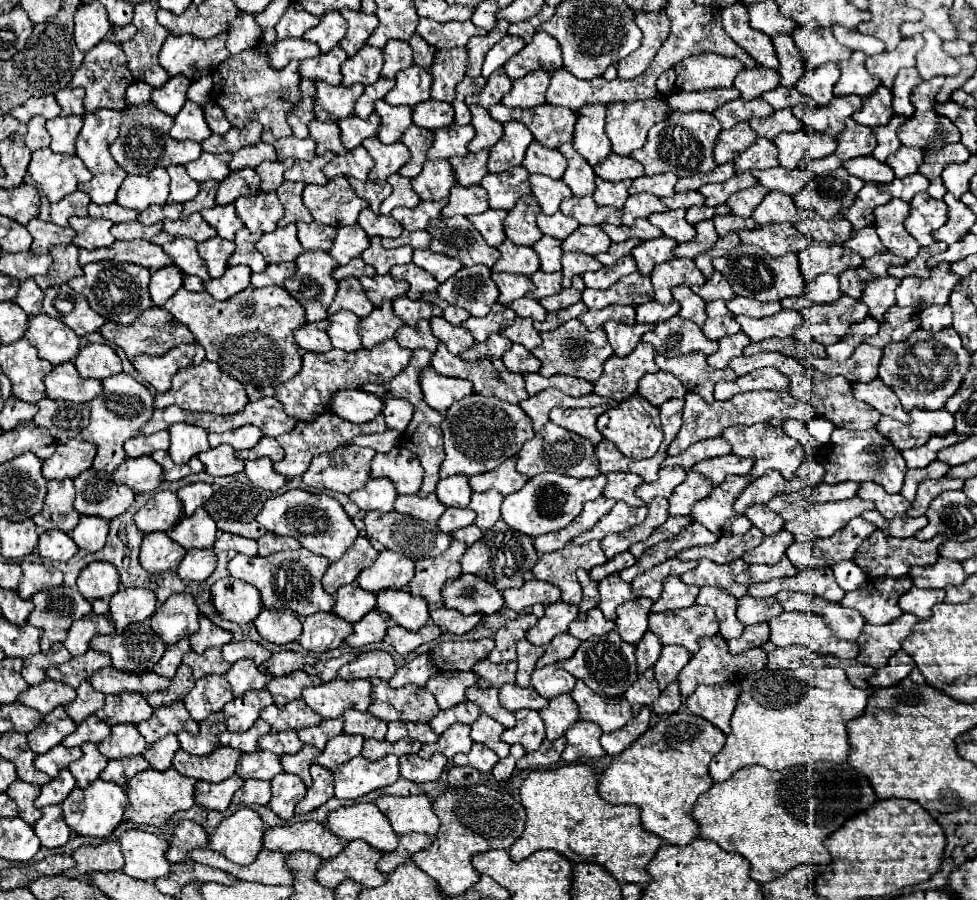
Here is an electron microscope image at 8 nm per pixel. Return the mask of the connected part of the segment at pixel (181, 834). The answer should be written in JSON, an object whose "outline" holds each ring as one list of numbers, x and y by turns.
{"outline":[[182,820,174,828,174,838,168,848,168,860,186,862,190,860,190,850,202,848,202,846,208,846,208,832,190,820]]}

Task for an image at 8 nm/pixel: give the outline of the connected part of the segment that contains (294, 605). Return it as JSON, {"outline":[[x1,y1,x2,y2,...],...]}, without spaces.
{"outline":[[306,548,294,550,294,552,276,552,270,556,242,556,236,554,228,562,230,576,244,580,252,586,256,586,262,594,264,608,286,608,296,612,300,618,306,618,316,612,332,612,334,608,334,596,326,594,320,578,328,568,328,560,324,556,316,556]]}

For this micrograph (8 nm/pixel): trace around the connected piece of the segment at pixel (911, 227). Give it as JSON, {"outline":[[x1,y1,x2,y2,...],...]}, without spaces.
{"outline":[[920,192,918,196,914,196,910,206,912,206,910,216,904,222,906,230,916,238,920,246,934,244,932,232,938,230,942,224,946,224,948,216,944,200,934,200,928,196,928,192]]}

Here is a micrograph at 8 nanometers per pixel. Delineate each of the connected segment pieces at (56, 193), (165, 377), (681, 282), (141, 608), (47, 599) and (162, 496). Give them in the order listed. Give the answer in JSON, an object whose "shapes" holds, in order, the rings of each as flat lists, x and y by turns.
{"shapes":[[[50,148,32,152,28,174,50,202,58,202,62,196,76,192,78,180,86,182,92,178,90,170,78,156,54,154]],[[197,343,182,344,166,352,164,356,138,356,134,368,140,376,156,388,156,392,166,392,170,388,172,376,182,368,199,365,205,360,205,351]],[[674,258,670,262,656,264,652,270,652,286,654,286,654,300,668,304,672,302,672,288,674,286,702,286,706,282,704,274,698,270,694,260,688,258]],[[126,588,112,596,110,600,110,616,120,632,124,626,132,622,144,622,156,612,156,596,144,588]],[[64,586,34,594,32,602,36,608,28,616,28,624,44,630,42,652,48,652,54,642,64,642,72,622,92,612,92,604,78,590]],[[162,490,162,492,156,492,146,502,146,506,134,516,134,522,138,530,144,534,156,532,156,530,168,532,170,528,174,528,180,516,182,516,182,502,178,500,178,496,170,490]]]}

